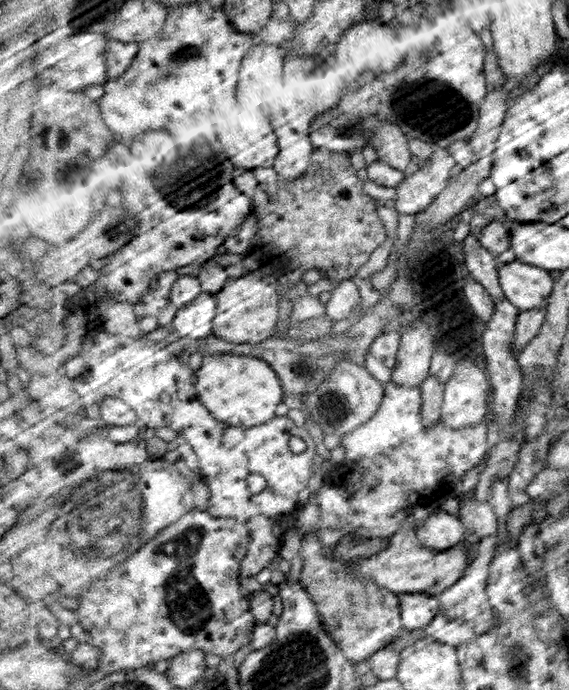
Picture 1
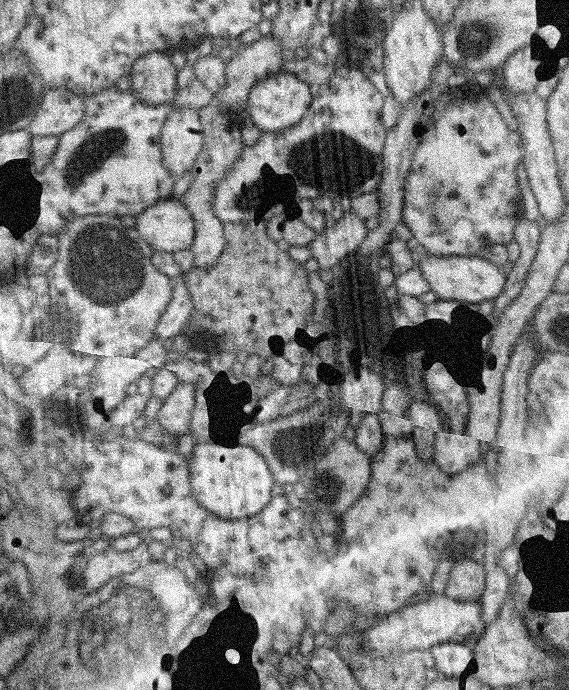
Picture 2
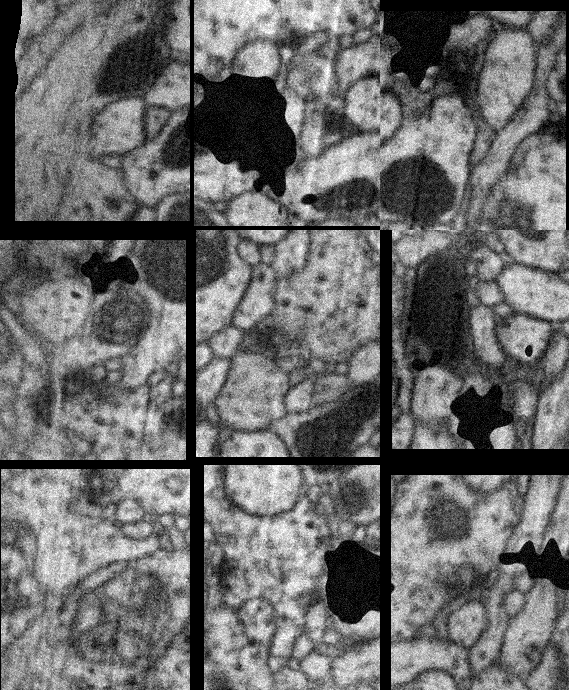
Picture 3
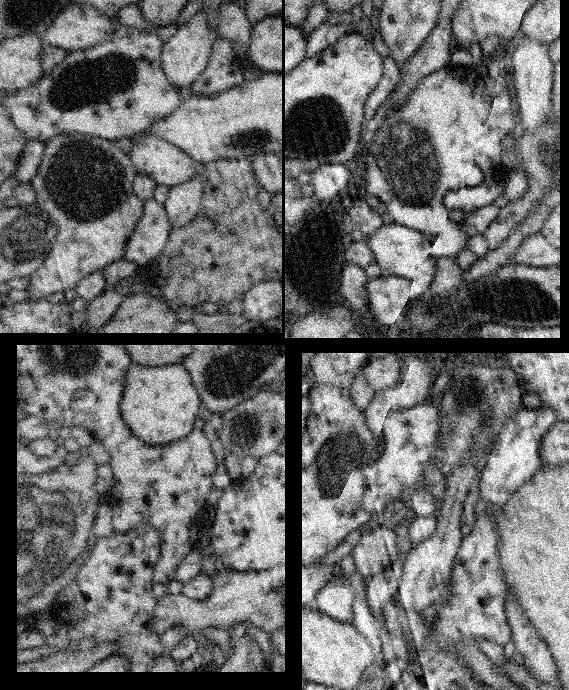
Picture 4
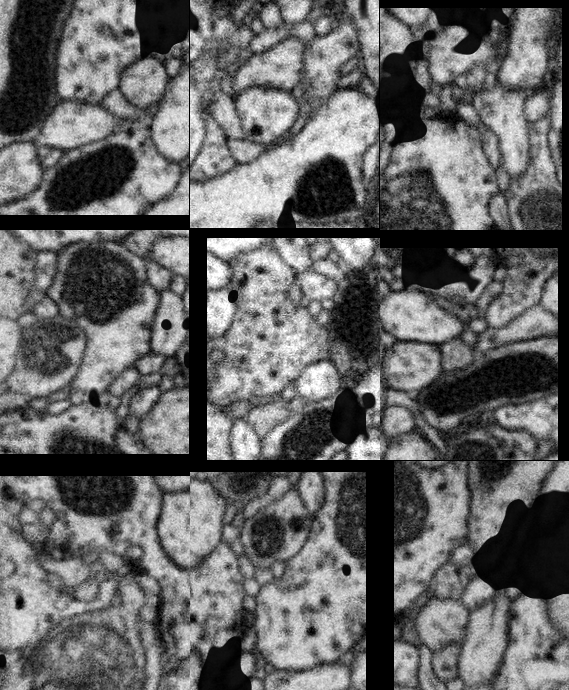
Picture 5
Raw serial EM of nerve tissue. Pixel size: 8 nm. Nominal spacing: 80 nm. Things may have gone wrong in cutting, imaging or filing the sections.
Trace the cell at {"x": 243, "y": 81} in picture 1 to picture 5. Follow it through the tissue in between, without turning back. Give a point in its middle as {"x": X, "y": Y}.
{"x": 177, "y": 128}

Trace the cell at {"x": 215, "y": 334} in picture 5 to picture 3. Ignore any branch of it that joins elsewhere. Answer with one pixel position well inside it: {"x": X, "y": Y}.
{"x": 293, "y": 255}

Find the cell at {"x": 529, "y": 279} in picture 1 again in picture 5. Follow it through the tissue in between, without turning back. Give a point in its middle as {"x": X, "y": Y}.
{"x": 408, "y": 366}

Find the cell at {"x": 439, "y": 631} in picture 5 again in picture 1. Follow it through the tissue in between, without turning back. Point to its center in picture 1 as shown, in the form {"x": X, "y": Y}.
{"x": 442, "y": 532}

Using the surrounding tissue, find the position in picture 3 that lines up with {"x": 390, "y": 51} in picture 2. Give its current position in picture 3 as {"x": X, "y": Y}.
{"x": 488, "y": 85}

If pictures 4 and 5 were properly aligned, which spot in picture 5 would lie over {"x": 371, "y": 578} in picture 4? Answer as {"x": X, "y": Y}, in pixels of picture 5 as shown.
{"x": 434, "y": 645}

